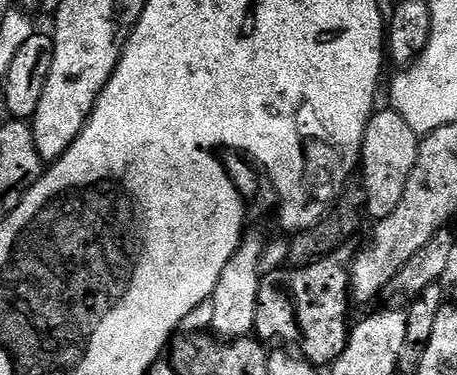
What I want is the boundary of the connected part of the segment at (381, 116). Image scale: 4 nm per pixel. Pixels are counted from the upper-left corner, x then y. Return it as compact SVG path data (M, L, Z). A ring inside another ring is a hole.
M391 107L374 112L369 118L369 126L365 132L365 141L361 144L361 159L359 173L365 176L363 192L365 195L364 208L373 216L380 219L391 215L403 197L403 187L407 187L407 179L411 175L411 167L415 167L415 159L421 150L419 134L407 127L403 115L399 115Z

